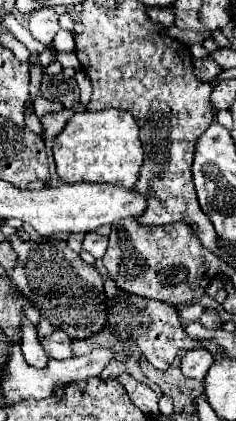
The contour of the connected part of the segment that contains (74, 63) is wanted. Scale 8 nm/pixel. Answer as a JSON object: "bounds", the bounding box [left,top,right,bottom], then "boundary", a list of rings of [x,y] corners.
{"bounds":[54,52,80,68],"boundary":[[[56,52],[54,56],[64,68],[80,68],[80,62],[78,62],[74,52]]]}

